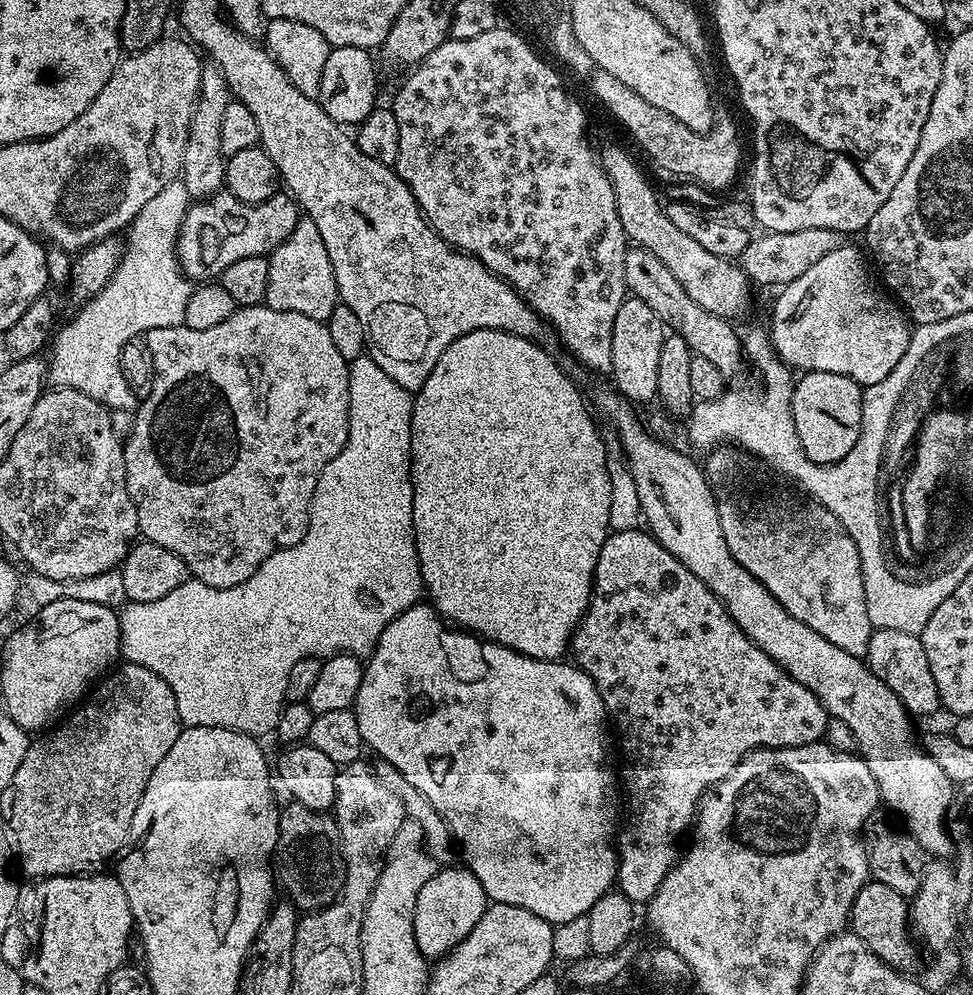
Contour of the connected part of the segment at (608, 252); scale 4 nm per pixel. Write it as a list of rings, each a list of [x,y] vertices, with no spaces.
[[[504,26],[486,30],[486,34],[478,34],[478,38],[444,40],[438,50],[431,52],[405,76],[408,77],[405,78],[404,85],[390,101],[394,118],[398,118],[398,158],[394,167],[402,182],[410,186],[430,227],[447,244],[478,258],[495,276],[503,278],[540,315],[541,320],[551,325],[555,335],[557,332],[564,339],[565,346],[586,367],[604,374],[611,373],[610,342],[614,342],[614,317],[618,314],[618,306],[622,306],[626,298],[624,275],[630,241],[622,230],[622,221],[618,218],[614,186],[604,173],[597,149],[592,149],[592,144],[588,141],[588,116],[584,113],[583,106],[564,89],[559,74],[518,33],[511,32]]]

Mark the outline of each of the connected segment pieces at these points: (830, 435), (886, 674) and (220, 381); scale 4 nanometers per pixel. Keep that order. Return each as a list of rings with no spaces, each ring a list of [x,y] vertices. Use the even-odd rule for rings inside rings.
[[[806,372],[795,381],[792,389],[794,430],[798,430],[802,450],[810,462],[837,464],[854,450],[862,426],[863,397],[861,385],[842,374]]]
[[[875,629],[868,643],[866,663],[872,673],[882,678],[882,682],[886,682],[886,686],[890,686],[890,690],[900,696],[900,701],[913,717],[919,718],[941,711],[940,691],[934,682],[934,674],[930,674],[930,662],[926,659],[926,650],[917,633]]]
[[[265,303],[255,304],[249,308],[237,307],[236,312],[230,314],[230,318],[226,318],[226,322],[221,322],[219,326],[213,326],[207,328],[207,330],[190,330],[183,326],[177,326],[175,328],[152,328],[146,333],[147,340],[148,356],[152,359],[152,372],[156,377],[153,378],[152,385],[148,388],[148,397],[145,400],[143,397],[135,409],[132,433],[128,435],[127,440],[123,441],[124,461],[126,462],[126,486],[130,490],[130,498],[134,502],[134,510],[138,514],[139,535],[143,539],[154,542],[158,546],[166,546],[166,550],[170,550],[170,554],[178,554],[178,558],[182,558],[182,562],[188,567],[189,573],[195,579],[206,582],[206,586],[210,586],[211,588],[238,586],[242,582],[246,582],[246,578],[250,578],[250,574],[254,574],[254,570],[258,570],[258,566],[262,566],[262,562],[266,562],[266,558],[270,558],[270,554],[274,554],[279,548],[294,546],[306,534],[306,530],[308,529],[308,515],[310,514],[312,499],[314,498],[314,486],[318,482],[318,478],[322,474],[325,466],[334,458],[338,458],[338,454],[346,446],[346,438],[348,437],[348,399],[350,398],[350,382],[348,381],[349,361],[344,360],[342,354],[338,354],[333,340],[330,339],[330,330],[325,321],[306,318],[306,314],[294,314],[286,310],[274,310]]]

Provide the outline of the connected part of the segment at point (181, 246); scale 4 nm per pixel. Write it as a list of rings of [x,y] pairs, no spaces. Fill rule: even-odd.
[[[226,190],[215,192],[210,197],[197,199],[189,203],[188,213],[180,227],[180,233],[176,239],[176,257],[180,263],[180,270],[193,282],[212,282],[220,277],[226,266],[233,262],[239,262],[242,258],[254,258],[255,256],[268,256],[278,245],[286,242],[290,234],[294,234],[294,226],[302,218],[302,209],[287,191],[277,191],[275,196],[266,198],[266,202],[251,204],[234,198]]]

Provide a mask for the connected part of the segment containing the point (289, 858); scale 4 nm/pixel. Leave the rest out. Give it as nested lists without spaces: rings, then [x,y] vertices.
[[[288,802],[280,808],[278,842],[274,860],[280,863],[278,880],[284,883],[287,899],[295,904],[301,913],[313,913],[337,900],[343,890],[344,862],[340,852],[339,828],[328,812],[310,810]]]

